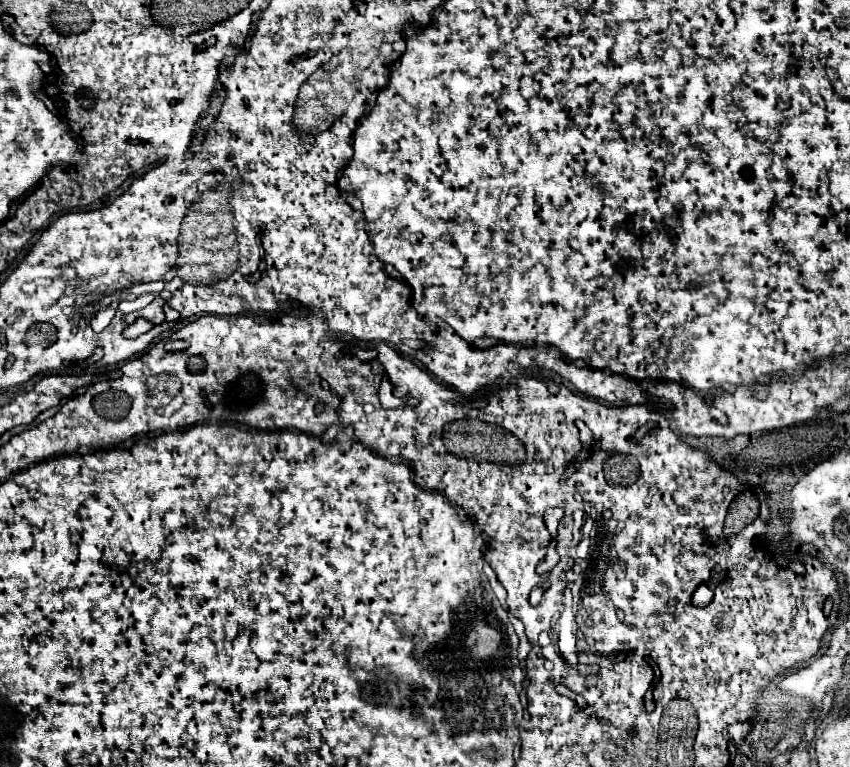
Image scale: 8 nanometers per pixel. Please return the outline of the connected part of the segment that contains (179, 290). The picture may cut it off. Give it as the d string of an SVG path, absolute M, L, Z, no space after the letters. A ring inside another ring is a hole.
M176 276L165 283L165 289L172 294L167 304L180 313L180 319L204 313L219 315L218 302L221 302L221 293L217 292L217 282L213 285L195 286Z

